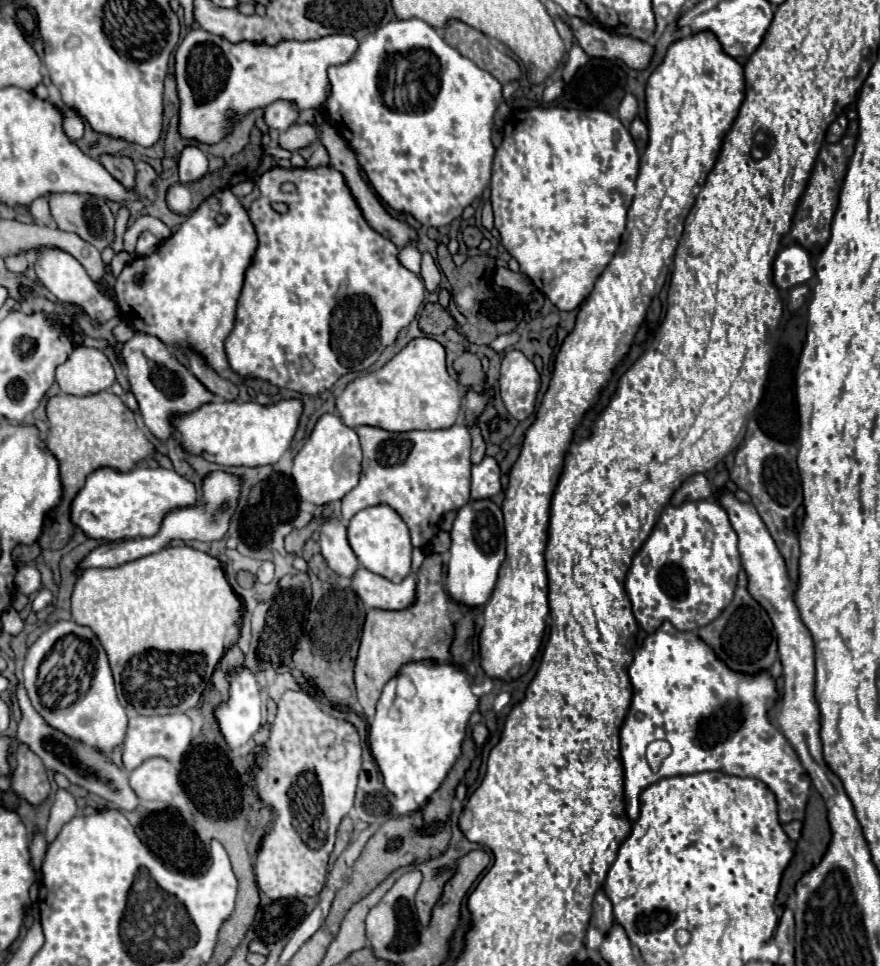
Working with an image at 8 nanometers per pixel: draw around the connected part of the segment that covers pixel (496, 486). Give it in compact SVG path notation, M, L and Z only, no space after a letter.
M484 457L472 467L472 499L490 499L500 493L500 467L496 459Z

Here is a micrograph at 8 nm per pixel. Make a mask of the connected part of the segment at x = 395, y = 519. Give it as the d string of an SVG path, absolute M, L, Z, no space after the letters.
M374 505L358 511L348 523L348 543L364 569L382 575L392 583L400 583L410 573L412 545L408 525L388 505Z

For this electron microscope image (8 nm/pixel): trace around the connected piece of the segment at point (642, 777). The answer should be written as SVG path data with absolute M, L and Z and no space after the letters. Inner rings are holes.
M668 621L644 639L642 647L634 653L634 661L628 673L634 687L634 697L632 697L632 705L626 715L626 721L620 729L620 755L624 765L626 813L632 821L636 821L640 815L640 807L638 807L640 793L648 785L664 777L690 775L690 773L702 773L702 771L722 771L728 775L758 779L766 783L766 787L770 787L770 791L774 793L778 801L780 823L804 819L804 809L806 809L812 783L804 767L800 767L800 759L796 759L796 751L792 751L792 745L788 743L788 739L784 739L784 735L768 723L766 713L772 709L774 701L778 699L776 683L770 677L770 673L758 673L754 677L748 677L748 675L730 671L722 661L716 659L714 651L700 637L688 631L678 631ZM656 739L668 741L672 745L672 753L666 759L662 759L658 773L652 773L644 753L648 743Z

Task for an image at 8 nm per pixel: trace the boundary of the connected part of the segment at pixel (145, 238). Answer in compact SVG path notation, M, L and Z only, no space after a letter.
M142 233L138 237L134 253L136 253L136 257L148 257L148 255L152 255L152 251L156 251L158 245L160 245L160 241L152 233Z

